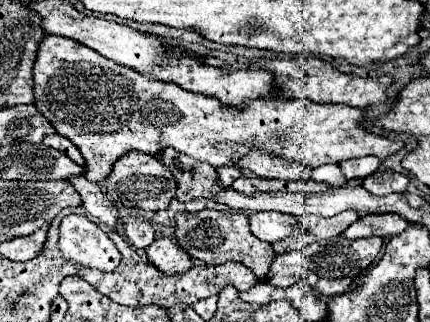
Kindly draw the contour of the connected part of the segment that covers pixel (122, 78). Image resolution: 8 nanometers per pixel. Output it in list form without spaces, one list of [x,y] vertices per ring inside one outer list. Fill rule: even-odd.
[[[46,36],[38,48],[36,66],[34,66],[34,106],[52,122],[58,134],[66,136],[72,144],[82,152],[88,170],[86,178],[90,182],[106,180],[112,172],[112,166],[118,158],[122,158],[130,150],[138,150],[144,154],[160,154],[164,148],[174,148],[180,154],[186,154],[194,160],[208,162],[214,168],[224,164],[232,164],[232,158],[244,156],[250,148],[262,146],[268,152],[288,158],[300,160],[306,166],[322,166],[322,164],[340,164],[343,161],[360,158],[372,154],[380,160],[400,152],[406,144],[402,140],[390,140],[386,136],[372,134],[364,128],[364,110],[340,104],[316,104],[312,100],[250,100],[244,110],[228,110],[216,98],[194,94],[178,84],[150,80],[128,66],[120,66],[94,52],[92,48],[74,42],[64,36]]]

